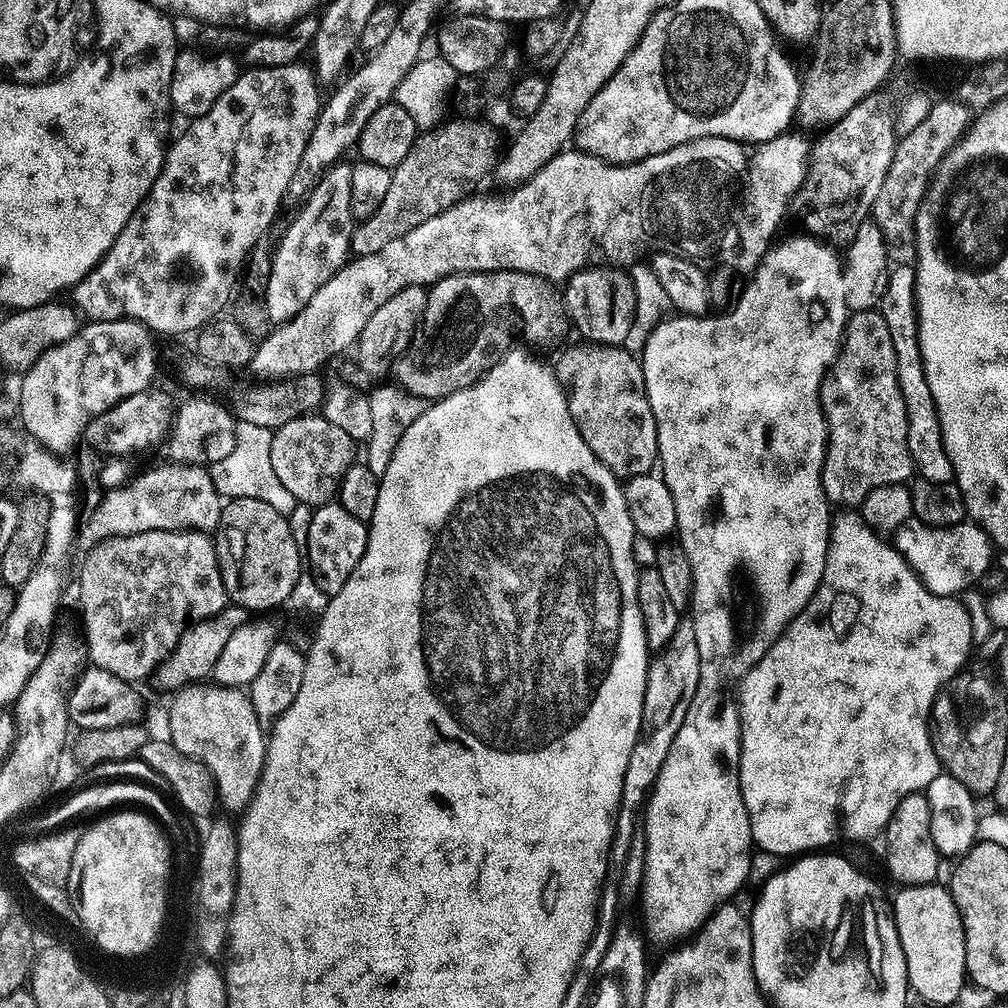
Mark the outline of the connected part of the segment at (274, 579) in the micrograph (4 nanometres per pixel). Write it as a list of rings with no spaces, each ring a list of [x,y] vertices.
[[[234,497],[220,509],[220,522],[215,529],[214,539],[222,582],[231,603],[256,614],[268,612],[287,601],[302,571],[302,545],[294,542],[287,515],[274,510],[269,503],[259,498]]]

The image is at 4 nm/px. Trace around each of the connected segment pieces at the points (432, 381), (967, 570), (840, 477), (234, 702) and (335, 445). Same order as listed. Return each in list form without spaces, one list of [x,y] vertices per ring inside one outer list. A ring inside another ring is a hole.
[[[456,272],[427,289],[428,301],[408,347],[392,361],[390,369],[395,383],[410,395],[425,402],[435,402],[476,383],[509,351],[508,332],[518,327],[528,340],[544,340],[556,324],[558,292],[549,281],[525,272]]]
[[[911,519],[894,534],[894,547],[915,570],[916,577],[939,596],[959,597],[975,580],[980,580],[994,564],[994,545],[979,524],[965,522],[932,528],[921,520]]]
[[[876,308],[852,312],[840,354],[820,389],[828,420],[828,449],[824,455],[822,486],[829,505],[856,510],[866,494],[880,486],[907,485],[914,476],[908,445],[908,414],[898,384],[898,366],[886,318]]]
[[[193,683],[175,693],[168,708],[167,739],[190,758],[202,762],[216,785],[219,807],[243,813],[256,795],[260,775],[264,773],[266,728],[254,714],[252,699],[239,688],[222,688]]]
[[[323,414],[294,418],[272,433],[270,459],[278,480],[294,494],[297,504],[319,506],[337,495],[344,471],[354,463],[354,441],[346,430],[334,426]]]

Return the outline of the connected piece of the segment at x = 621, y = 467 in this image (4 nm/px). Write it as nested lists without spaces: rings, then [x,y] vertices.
[[[579,343],[561,354],[560,361],[555,361],[554,371],[566,385],[570,414],[586,446],[590,446],[590,450],[594,450],[599,460],[621,481],[649,475],[658,464],[658,438],[654,410],[650,410],[650,398],[646,394],[643,363],[637,357],[635,360],[624,346]]]

